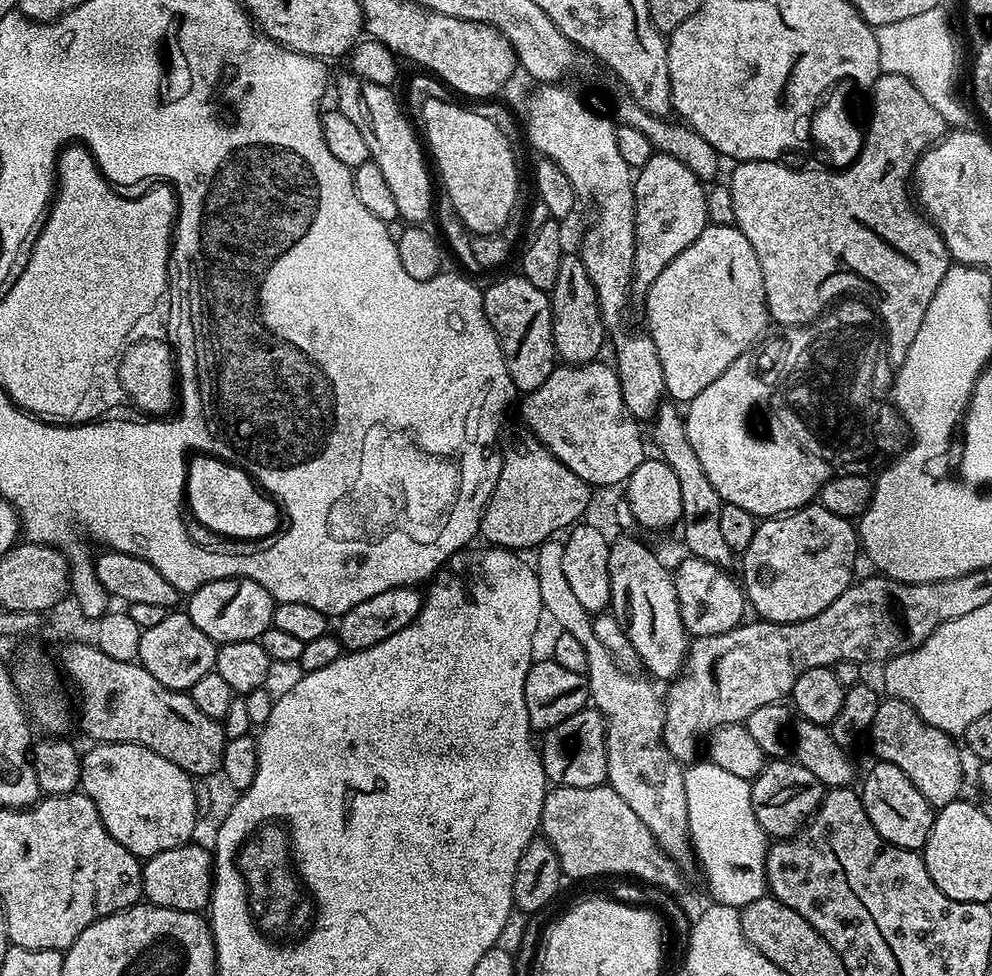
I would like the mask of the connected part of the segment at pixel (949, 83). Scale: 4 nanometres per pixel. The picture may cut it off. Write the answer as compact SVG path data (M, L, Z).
M943 7L914 14L914 18L902 18L902 22L881 24L875 29L881 73L889 72L906 78L942 114L945 125L964 126L968 112L960 105L956 93L956 40L948 25L948 16Z

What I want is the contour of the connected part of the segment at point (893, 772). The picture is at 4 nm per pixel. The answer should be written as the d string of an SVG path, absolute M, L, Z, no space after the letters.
M885 760L873 765L864 780L862 799L874 830L878 830L878 834L889 844L896 844L899 848L923 849L932 825L932 805L922 798L922 794L918 794L918 786L914 786L914 782L910 782L910 778L906 778L898 766Z

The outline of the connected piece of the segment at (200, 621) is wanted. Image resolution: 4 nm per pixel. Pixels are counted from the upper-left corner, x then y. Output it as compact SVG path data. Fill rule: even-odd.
M227 576L225 580L211 580L203 584L198 591L187 597L186 611L188 617L213 640L217 646L230 642L259 640L260 635L272 627L272 615L276 601L258 582L245 580L238 576Z

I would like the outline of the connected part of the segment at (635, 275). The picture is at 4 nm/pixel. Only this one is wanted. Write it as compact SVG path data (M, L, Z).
M653 153L646 166L633 179L636 203L636 250L632 267L632 294L642 298L654 278L708 227L708 194L703 181L672 155Z

